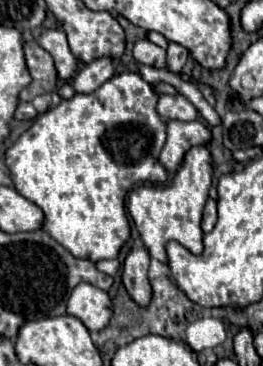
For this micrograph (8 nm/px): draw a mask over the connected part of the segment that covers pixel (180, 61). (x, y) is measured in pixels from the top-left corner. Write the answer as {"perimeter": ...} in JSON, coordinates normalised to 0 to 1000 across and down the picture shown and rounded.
{"perimeter":[[[650,120],[650,142],[635,148],[635,191],[650,191],[658,202],[681,202],[688,186],[703,180],[711,158],[719,158],[719,142],[696,126]]]}

